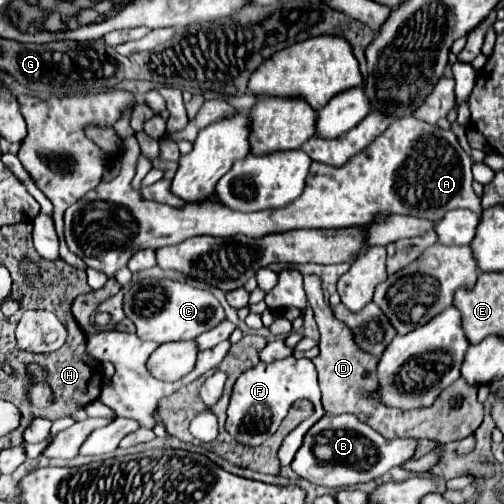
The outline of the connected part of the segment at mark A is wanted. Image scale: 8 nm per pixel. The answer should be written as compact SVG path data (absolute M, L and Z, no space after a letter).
M398 118L390 124L390 128L376 138L366 150L350 158L344 166L328 166L312 162L310 174L306 180L304 194L284 208L274 210L260 210L260 212L236 212L228 206L218 202L204 202L204 204L186 204L184 208L170 208L166 204L158 204L152 200L144 200L138 190L132 190L130 182L136 172L136 160L140 154L136 136L128 136L122 142L124 152L120 154L120 174L110 182L100 182L94 190L90 190L84 198L72 204L64 214L64 238L68 248L86 262L86 266L106 272L110 278L114 272L128 264L132 254L140 248L162 248L172 246L176 242L184 242L192 236L210 234L216 238L228 238L234 234L244 234L250 238L258 238L270 232L286 232L296 228L350 228L350 226L366 226L378 214L404 214L426 218L432 222L440 222L446 210L454 208L470 208L472 212L482 212L480 198L472 192L472 160L464 150L458 150L458 140L454 134L432 134L436 126L426 124L416 118Z

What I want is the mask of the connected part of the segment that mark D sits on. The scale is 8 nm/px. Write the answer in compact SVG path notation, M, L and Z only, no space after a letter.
M304 276L304 290L308 296L308 302L312 304L316 324L320 328L320 356L316 356L312 362L318 370L318 382L322 390L322 406L326 414L354 414L358 420L372 426L376 432L380 432L384 438L424 438L438 444L448 444L454 440L462 440L476 432L476 428L482 424L484 418L484 404L478 402L476 394L478 388L470 386L466 380L458 378L454 384L450 384L442 394L436 398L434 406L422 408L422 410L394 410L386 406L384 402L374 400L374 390L378 390L378 358L372 354L362 352L360 346L356 346L352 330L346 328L342 322L338 322L332 314L332 308L322 298L320 278L316 276Z

